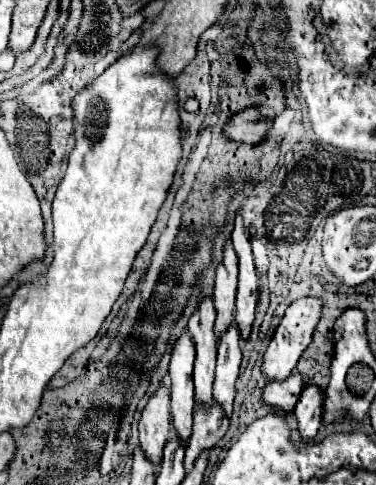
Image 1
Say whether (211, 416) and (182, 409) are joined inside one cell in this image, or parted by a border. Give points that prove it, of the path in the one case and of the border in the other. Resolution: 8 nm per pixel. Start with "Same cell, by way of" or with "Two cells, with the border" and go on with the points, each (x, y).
Two cells, with the border (186, 443), (190, 440), (191, 437), (193, 425), (193, 412), (195, 406)

